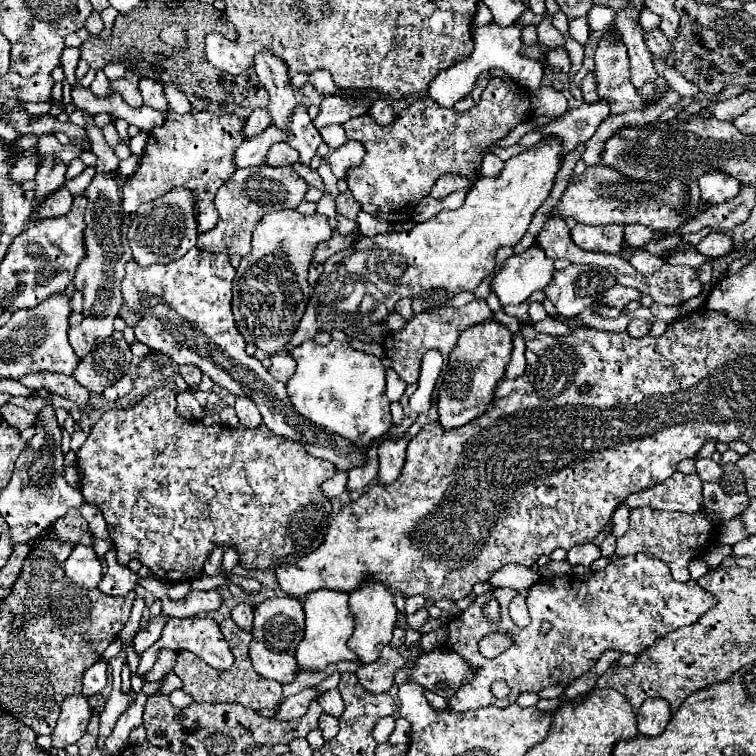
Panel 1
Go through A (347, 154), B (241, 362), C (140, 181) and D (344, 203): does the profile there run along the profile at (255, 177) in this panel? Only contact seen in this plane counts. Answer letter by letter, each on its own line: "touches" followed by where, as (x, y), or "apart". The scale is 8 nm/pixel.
A: apart
B: touches (212, 252)
C: touches (214, 204)
D: apart

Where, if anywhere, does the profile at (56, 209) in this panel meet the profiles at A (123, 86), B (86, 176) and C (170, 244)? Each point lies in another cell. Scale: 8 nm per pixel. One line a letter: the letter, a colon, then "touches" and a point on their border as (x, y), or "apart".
A: apart
B: touches (69, 190)
C: apart

